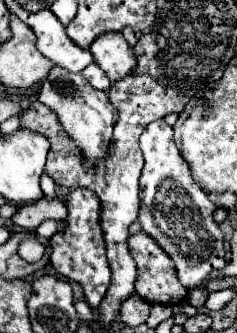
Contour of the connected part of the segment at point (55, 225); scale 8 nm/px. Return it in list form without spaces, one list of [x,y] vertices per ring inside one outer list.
[[[44,220],[44,222],[36,228],[36,234],[38,234],[40,238],[48,240],[48,238],[52,238],[54,234],[64,232],[64,230],[66,230],[66,226],[68,226],[68,222],[66,222],[66,220]]]

